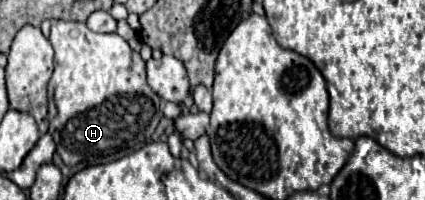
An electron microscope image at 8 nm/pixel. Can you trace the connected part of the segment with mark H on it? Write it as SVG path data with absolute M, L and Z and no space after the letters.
M52 21L50 43L56 51L54 75L48 92L56 104L58 115L50 121L50 135L56 143L56 153L66 165L110 163L124 155L134 153L148 143L160 121L160 97L146 83L146 63L118 33L94 33L86 23L78 21Z

